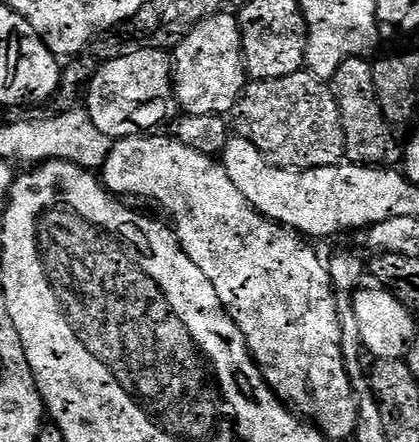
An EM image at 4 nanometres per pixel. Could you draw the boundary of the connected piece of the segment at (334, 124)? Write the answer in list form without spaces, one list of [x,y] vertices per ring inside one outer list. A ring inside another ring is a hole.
[[[305,70],[283,78],[246,83],[241,90],[241,97],[237,99],[233,107],[231,128],[238,137],[254,144],[267,160],[281,168],[294,170],[326,168],[332,164],[342,163],[345,156],[345,135],[341,129],[341,119],[332,91],[316,76]]]

